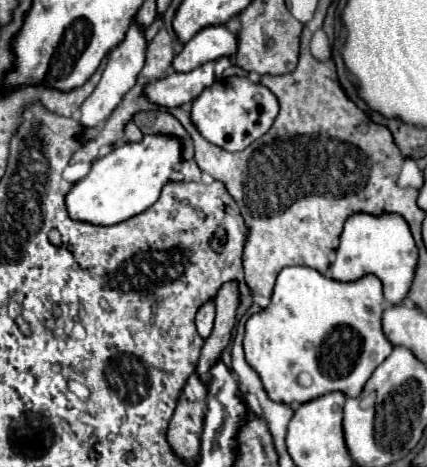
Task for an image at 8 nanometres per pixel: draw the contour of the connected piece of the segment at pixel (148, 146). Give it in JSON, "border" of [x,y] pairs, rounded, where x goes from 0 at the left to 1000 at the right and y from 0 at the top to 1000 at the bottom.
{"border":[[[340,287],[330,304],[293,304],[251,334],[222,343],[208,373],[162,407],[152,428],[162,463],[227,484],[260,484],[330,458],[368,433],[382,398],[400,390],[410,351],[424,347],[424,330],[429,300],[396,287]]]}

